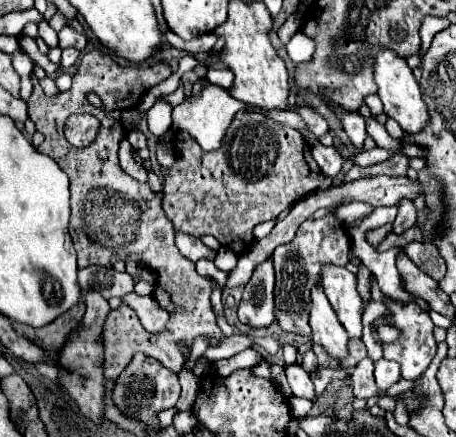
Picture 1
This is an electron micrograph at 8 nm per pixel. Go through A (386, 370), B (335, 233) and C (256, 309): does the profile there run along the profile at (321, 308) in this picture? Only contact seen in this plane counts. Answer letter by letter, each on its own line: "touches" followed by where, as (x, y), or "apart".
A: apart
B: touches (308, 308)
C: apart

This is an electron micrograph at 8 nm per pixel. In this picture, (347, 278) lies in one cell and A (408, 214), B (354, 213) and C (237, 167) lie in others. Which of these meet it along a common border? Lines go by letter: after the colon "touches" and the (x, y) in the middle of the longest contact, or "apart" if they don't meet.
A: apart
B: apart
C: apart

